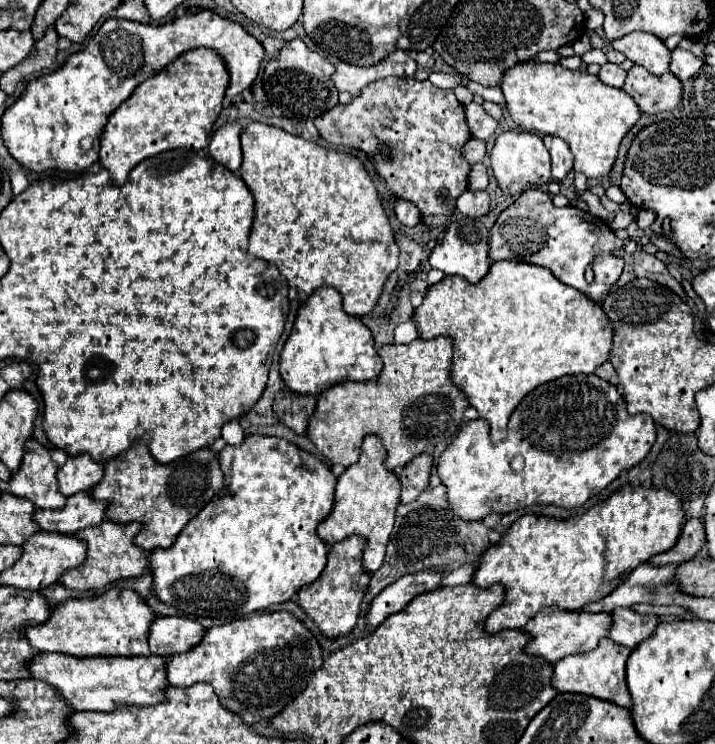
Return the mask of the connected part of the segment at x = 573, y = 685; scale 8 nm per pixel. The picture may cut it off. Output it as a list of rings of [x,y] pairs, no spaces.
[[[601,639],[593,651],[581,655],[567,655],[561,661],[557,661],[553,673],[553,687],[561,693],[583,693],[611,701],[621,707],[631,707],[631,697],[625,681],[625,663],[629,653],[629,647],[619,645],[611,639]]]

